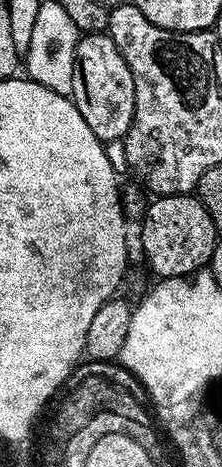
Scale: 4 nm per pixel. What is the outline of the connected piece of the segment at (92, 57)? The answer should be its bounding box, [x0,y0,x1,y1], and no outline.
[70,35,135,143]

